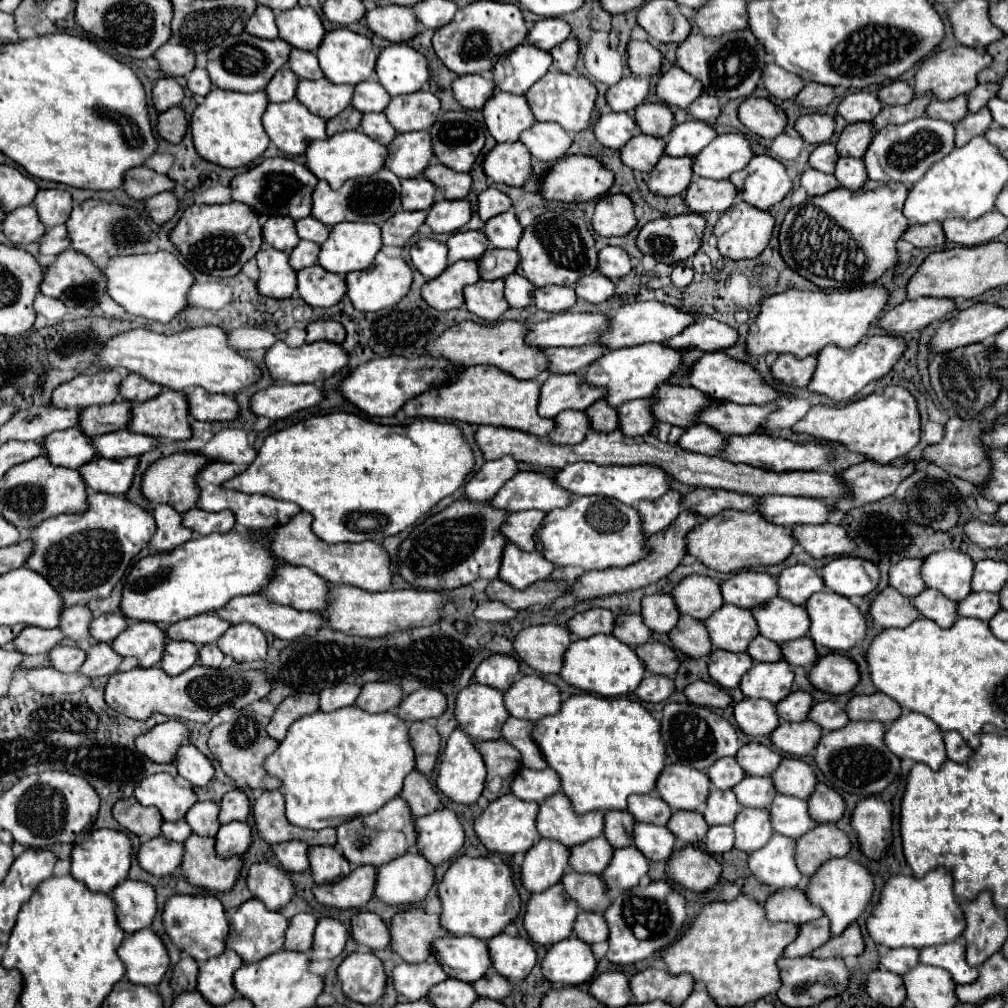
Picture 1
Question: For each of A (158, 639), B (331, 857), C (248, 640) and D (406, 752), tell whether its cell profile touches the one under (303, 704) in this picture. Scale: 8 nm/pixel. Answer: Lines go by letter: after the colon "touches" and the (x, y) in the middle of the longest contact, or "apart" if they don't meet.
A: apart
B: apart
C: apart
D: touches (295, 721)

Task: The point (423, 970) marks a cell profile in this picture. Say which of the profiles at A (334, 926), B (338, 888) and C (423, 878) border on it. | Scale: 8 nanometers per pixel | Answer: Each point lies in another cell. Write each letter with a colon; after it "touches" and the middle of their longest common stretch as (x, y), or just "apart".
A: apart
B: apart
C: apart

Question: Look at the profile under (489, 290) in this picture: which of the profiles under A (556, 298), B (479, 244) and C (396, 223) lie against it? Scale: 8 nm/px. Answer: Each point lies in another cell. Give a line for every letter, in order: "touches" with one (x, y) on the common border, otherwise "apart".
A: apart
B: apart
C: apart

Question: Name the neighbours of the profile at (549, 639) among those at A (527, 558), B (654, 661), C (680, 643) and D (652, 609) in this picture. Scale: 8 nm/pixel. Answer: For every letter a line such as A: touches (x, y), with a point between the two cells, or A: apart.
A: apart
B: apart
C: apart
D: apart

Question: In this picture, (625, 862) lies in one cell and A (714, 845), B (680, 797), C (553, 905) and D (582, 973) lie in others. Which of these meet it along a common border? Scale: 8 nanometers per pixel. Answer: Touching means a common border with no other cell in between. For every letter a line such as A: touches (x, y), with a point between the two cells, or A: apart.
A: apart
B: apart
C: apart
D: apart

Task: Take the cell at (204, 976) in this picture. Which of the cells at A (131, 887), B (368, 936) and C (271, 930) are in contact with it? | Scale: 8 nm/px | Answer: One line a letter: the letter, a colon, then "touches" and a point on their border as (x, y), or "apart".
A: apart
B: apart
C: touches (236, 953)

